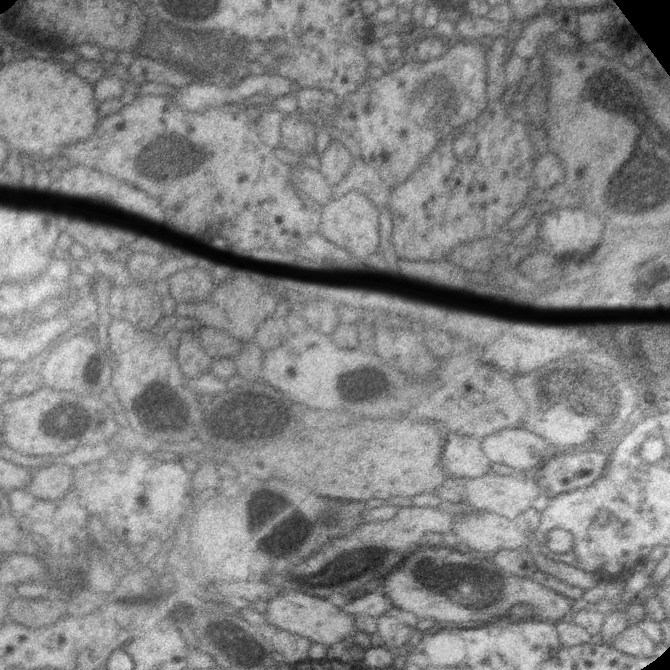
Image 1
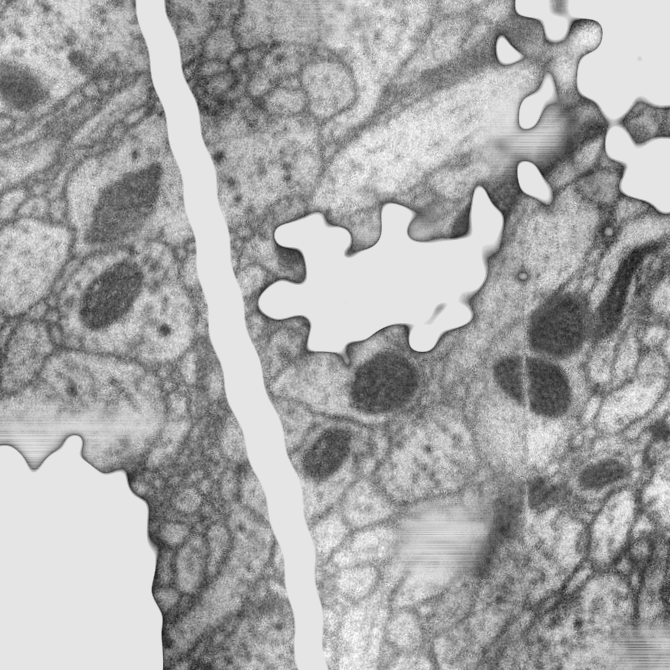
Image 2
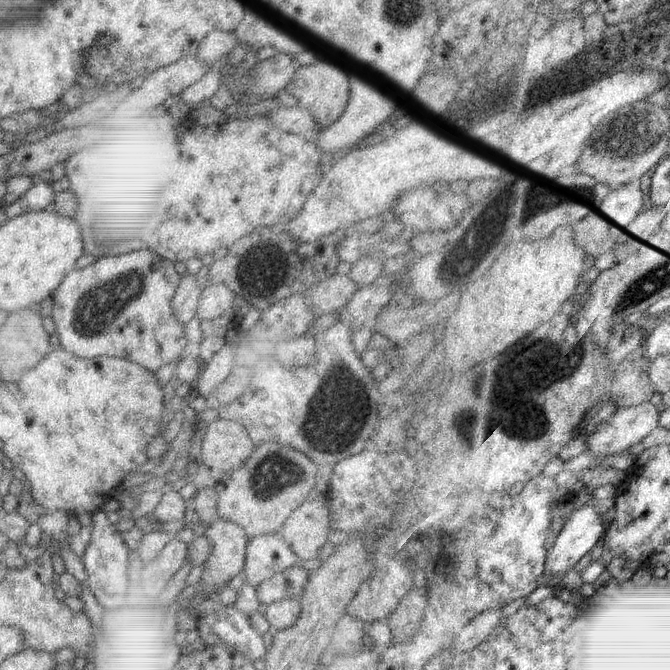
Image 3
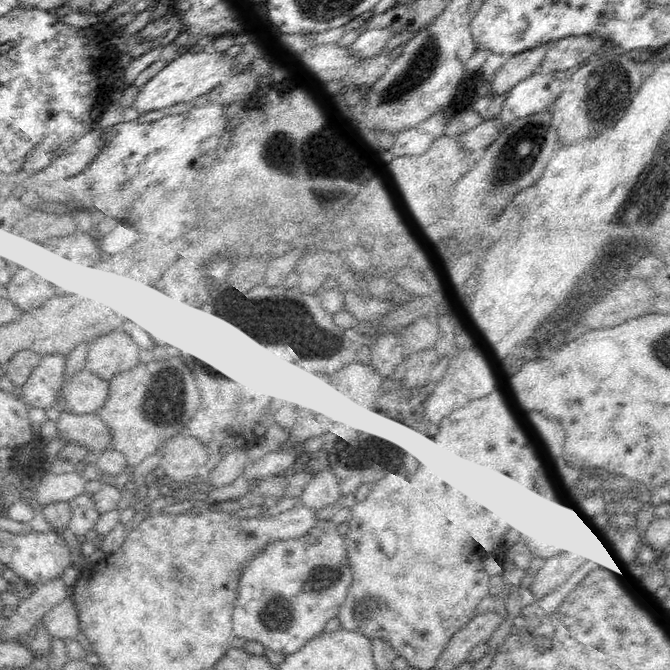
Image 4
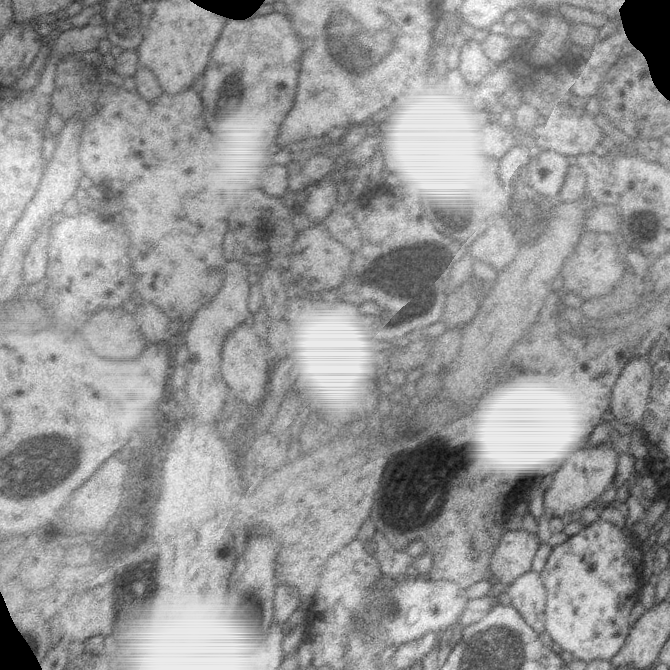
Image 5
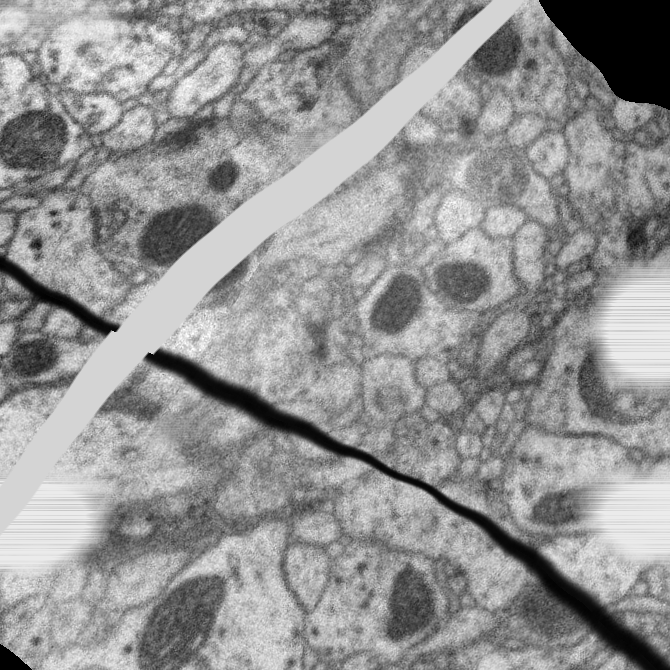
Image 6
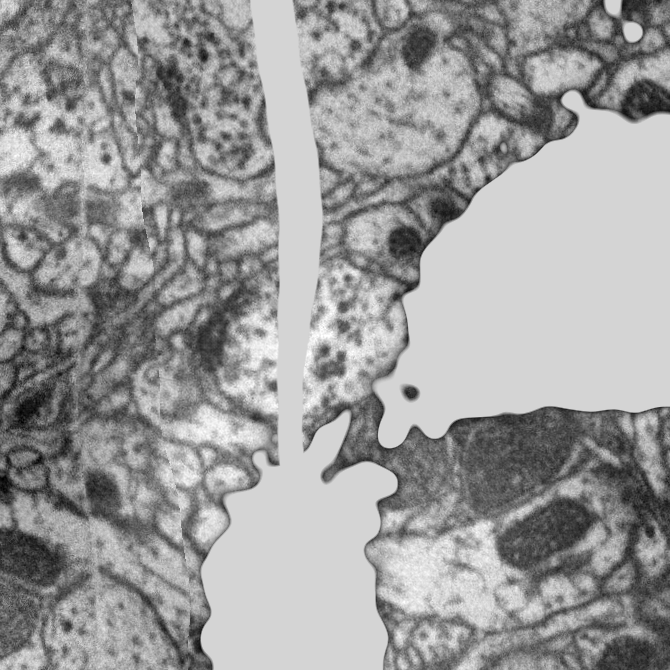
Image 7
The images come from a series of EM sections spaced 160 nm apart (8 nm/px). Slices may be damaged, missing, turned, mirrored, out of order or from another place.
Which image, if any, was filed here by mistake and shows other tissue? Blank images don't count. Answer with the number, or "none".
7

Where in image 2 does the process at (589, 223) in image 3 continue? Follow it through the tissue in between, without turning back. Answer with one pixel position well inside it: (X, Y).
(606, 188)

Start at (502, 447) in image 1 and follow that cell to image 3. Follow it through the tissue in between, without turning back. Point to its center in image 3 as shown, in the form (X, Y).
(618, 211)

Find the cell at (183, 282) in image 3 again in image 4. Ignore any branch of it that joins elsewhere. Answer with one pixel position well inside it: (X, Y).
(158, 607)

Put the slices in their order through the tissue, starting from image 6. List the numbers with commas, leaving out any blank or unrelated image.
6, 5, 4, 3, 2, 1

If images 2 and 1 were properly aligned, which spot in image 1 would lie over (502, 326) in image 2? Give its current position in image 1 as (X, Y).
(301, 472)

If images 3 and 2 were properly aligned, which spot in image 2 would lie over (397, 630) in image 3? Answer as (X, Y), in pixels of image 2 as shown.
(456, 607)

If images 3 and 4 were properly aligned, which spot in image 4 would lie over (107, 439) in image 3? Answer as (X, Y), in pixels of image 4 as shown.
(154, 575)

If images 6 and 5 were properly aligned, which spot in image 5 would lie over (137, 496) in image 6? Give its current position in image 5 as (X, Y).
(159, 520)

